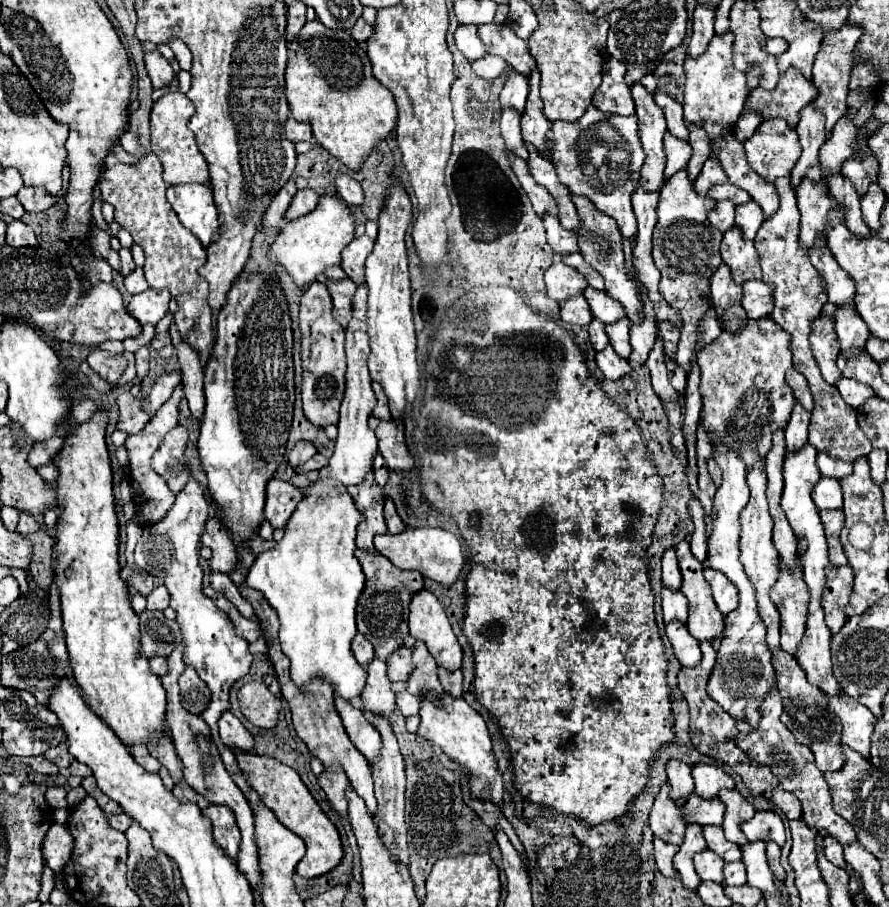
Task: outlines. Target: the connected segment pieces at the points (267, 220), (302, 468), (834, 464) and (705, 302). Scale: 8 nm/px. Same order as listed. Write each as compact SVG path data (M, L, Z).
M291 179L287 185L283 185L283 189L279 191L279 197L275 197L275 201L271 201L271 205L267 209L267 217L263 217L263 227L267 231L271 231L271 229L279 231L279 227L283 223L283 217L285 217L289 205L291 205L295 193L297 193L297 187Z
M317 453L317 455L311 457L307 463L299 465L295 471L301 473L301 475L305 475L305 473L309 473L309 471L313 471L313 469L321 469L321 467L325 467L325 465L327 465L327 457L321 455L321 453Z
M825 453L817 455L817 467L823 477L833 477L833 479L843 479L853 473L853 465L847 461L835 461L833 457L827 457Z
M687 171L675 173L671 181L665 181L657 205L657 225L653 231L653 261L655 267L661 271L661 293L667 299L667 303L679 311L683 319L681 337L677 343L675 363L685 373L691 371L691 357L695 353L697 341L701 337L701 319L711 307L711 293L709 293L709 281L711 275L719 269L721 253L721 231L715 229L707 221L707 213L715 207L715 201L709 197L699 197L687 181Z

